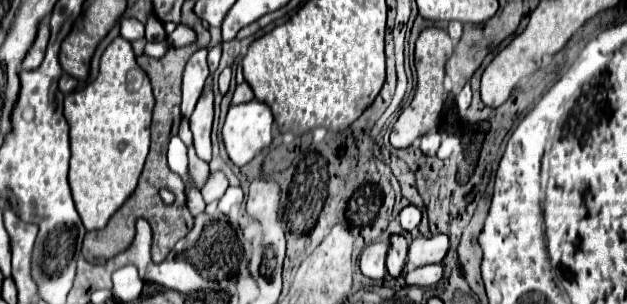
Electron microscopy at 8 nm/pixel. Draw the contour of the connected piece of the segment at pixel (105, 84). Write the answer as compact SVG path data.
M118 36L104 50L96 80L74 94L68 94L64 100L64 116L70 124L70 146L72 146L70 188L72 188L76 210L88 232L102 230L102 226L106 226L106 222L130 198L130 194L138 186L138 178L142 174L142 168L150 150L150 122L152 122L152 108L154 108L152 86L150 82L144 82L138 92L130 92L126 88L126 74L130 68L136 68L136 66L138 64L136 64L136 56L132 52L130 42Z

